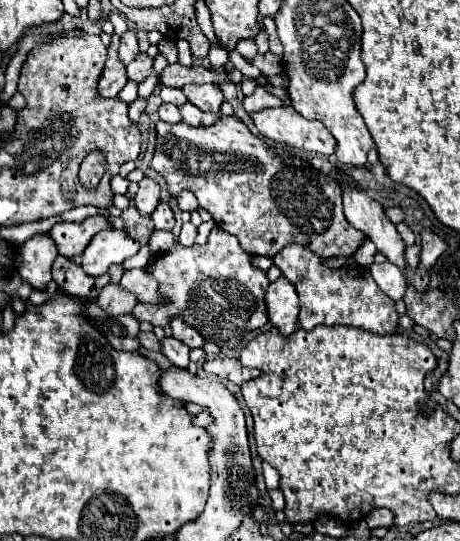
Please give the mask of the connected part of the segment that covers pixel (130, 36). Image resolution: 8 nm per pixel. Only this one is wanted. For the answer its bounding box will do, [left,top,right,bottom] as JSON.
[118,30,138,66]

